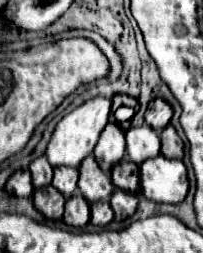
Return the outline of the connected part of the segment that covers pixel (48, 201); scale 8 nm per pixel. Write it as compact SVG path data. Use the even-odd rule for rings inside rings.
M43 187L37 189L33 193L33 203L35 207L53 221L59 221L63 217L63 209L65 209L65 197L59 195L59 191L55 191L55 187Z

